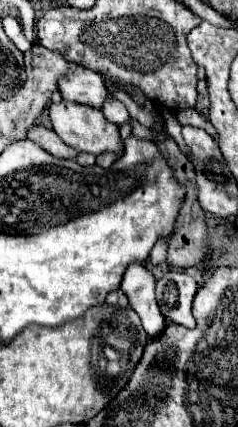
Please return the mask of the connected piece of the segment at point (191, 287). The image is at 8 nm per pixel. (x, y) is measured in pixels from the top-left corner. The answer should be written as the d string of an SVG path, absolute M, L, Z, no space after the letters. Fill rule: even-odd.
M167 271L157 281L157 303L167 319L181 323L185 327L195 327L191 315L191 301L197 293L197 283L187 273Z

